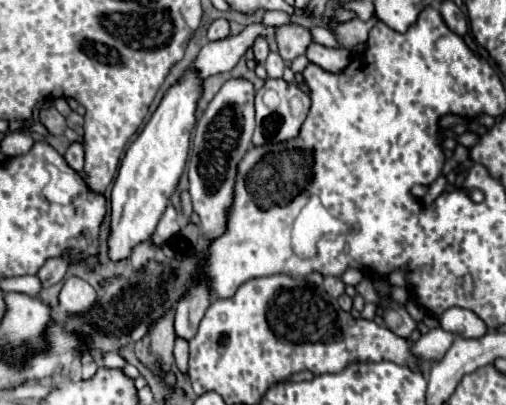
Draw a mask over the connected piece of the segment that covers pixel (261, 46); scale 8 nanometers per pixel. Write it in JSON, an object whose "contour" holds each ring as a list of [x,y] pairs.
{"contour":[[[256,38],[254,44],[252,44],[252,50],[254,50],[254,58],[258,60],[258,64],[262,64],[268,56],[268,40],[266,38]]]}

